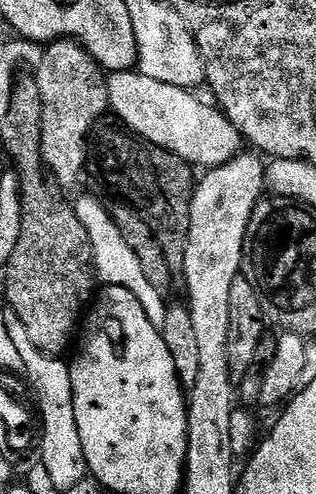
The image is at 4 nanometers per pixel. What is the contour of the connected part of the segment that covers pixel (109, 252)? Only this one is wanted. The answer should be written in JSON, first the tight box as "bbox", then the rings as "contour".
{"bbox":[73,197,168,329],"contour":[[[82,197],[73,204],[74,214],[80,219],[80,223],[88,231],[90,246],[93,249],[95,272],[101,284],[124,287],[131,291],[136,299],[140,300],[140,305],[144,308],[144,313],[148,315],[152,325],[159,329],[164,327],[167,319],[168,305],[166,299],[158,294],[149,284],[148,279],[142,273],[140,261],[136,253],[122,238],[120,229],[115,225],[108,207],[104,207],[94,197]]]}

